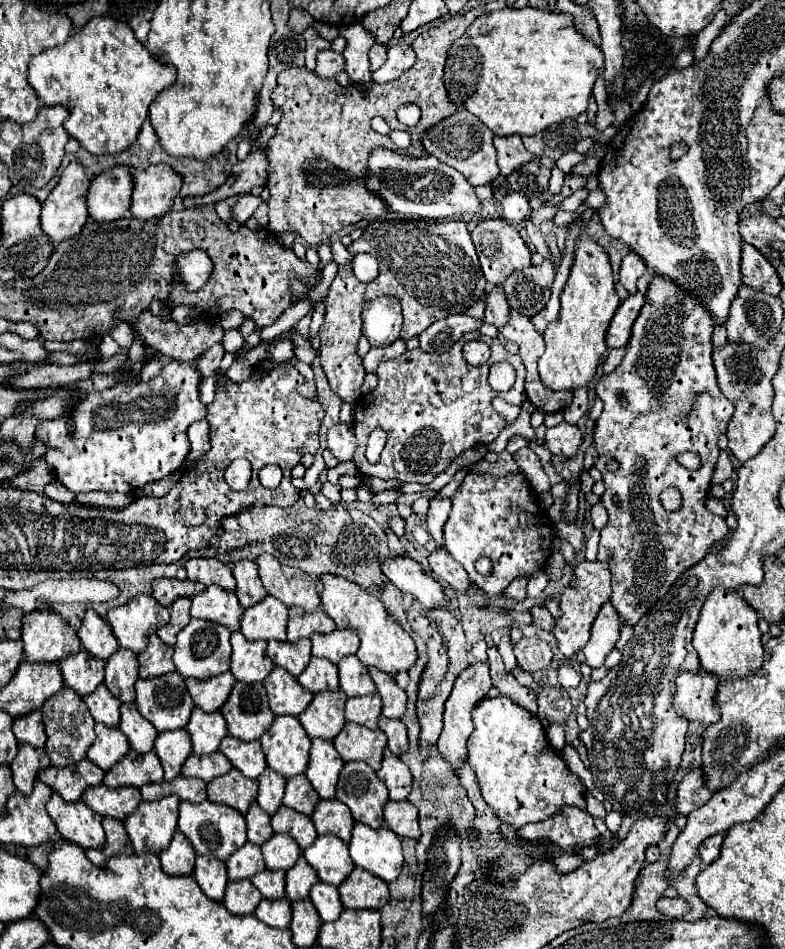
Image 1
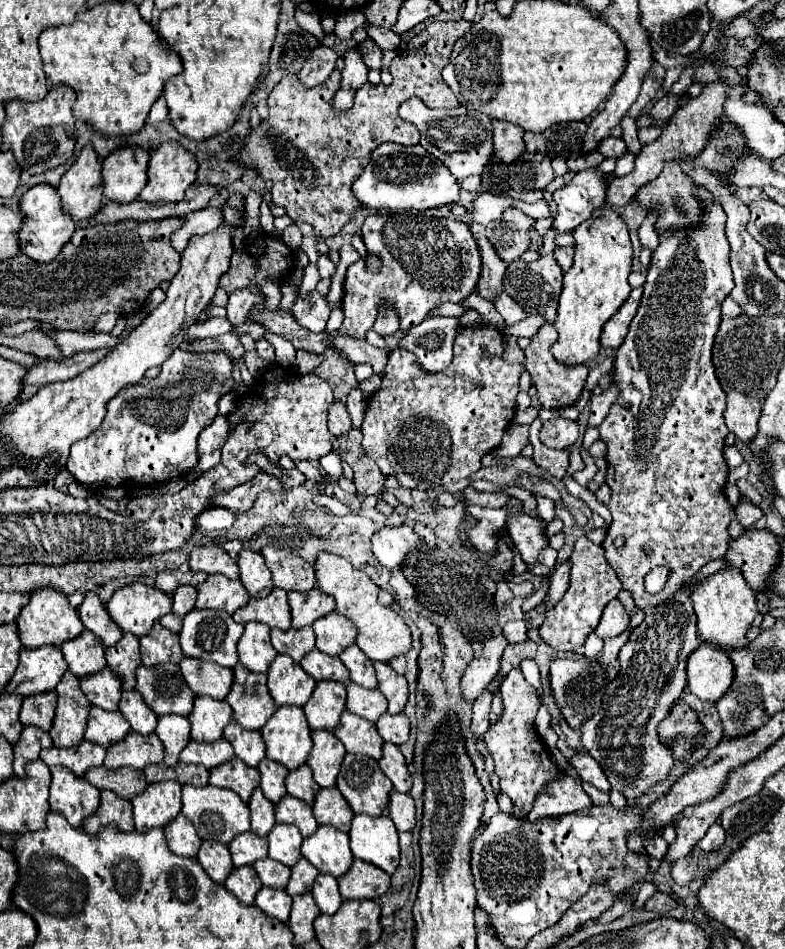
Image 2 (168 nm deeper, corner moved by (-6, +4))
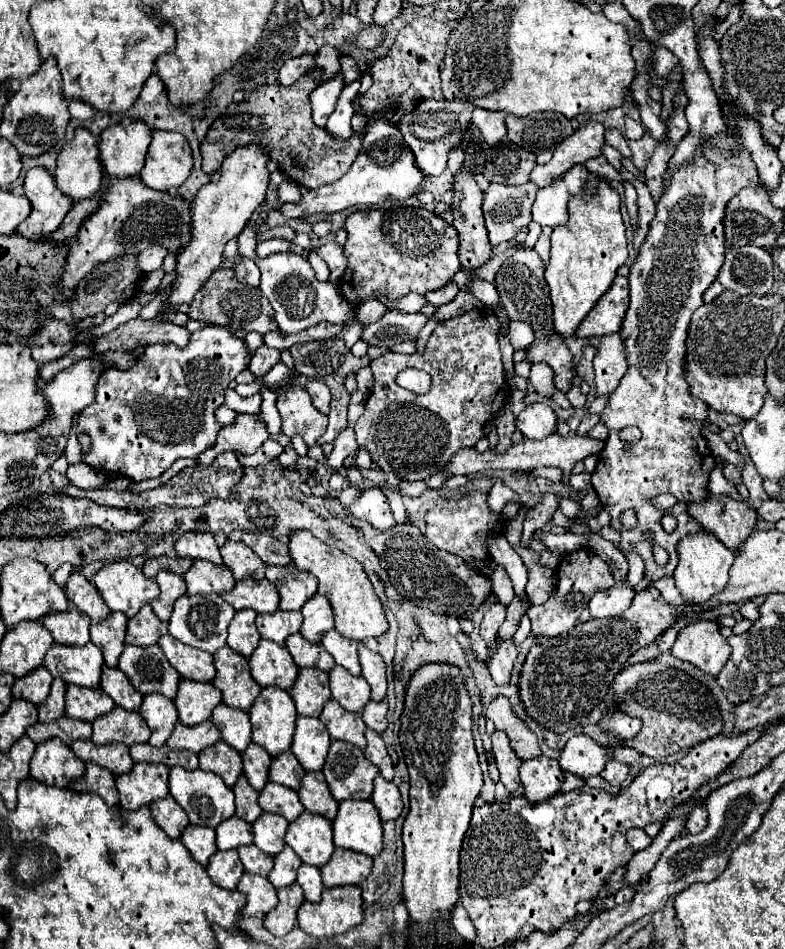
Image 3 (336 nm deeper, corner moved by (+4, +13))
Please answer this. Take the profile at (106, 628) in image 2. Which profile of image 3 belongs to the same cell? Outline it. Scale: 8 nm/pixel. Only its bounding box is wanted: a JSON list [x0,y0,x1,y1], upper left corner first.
[65,572,111,622]

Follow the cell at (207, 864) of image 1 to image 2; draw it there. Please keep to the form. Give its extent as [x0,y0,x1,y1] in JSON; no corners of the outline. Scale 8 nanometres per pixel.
[197,841,233,883]

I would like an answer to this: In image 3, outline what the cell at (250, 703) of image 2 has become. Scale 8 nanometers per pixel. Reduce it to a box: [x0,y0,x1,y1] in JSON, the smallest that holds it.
[213,646,261,710]

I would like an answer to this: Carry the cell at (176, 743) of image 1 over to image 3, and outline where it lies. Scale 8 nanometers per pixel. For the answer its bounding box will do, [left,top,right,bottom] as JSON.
[139,694,179,746]

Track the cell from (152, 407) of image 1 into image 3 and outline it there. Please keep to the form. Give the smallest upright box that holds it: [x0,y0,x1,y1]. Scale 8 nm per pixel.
[65,328,249,482]

